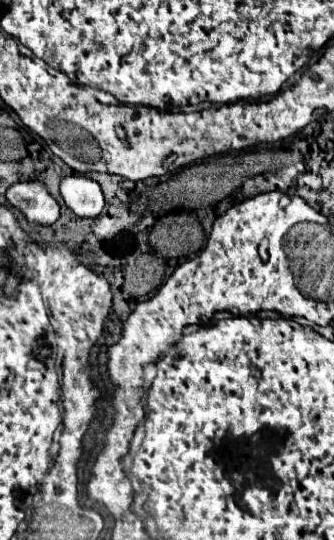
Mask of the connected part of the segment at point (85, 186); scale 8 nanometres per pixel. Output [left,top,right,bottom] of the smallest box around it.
[61,175,105,217]

